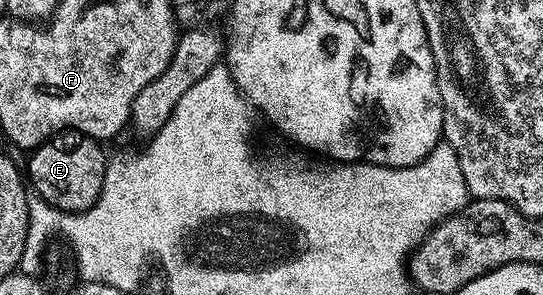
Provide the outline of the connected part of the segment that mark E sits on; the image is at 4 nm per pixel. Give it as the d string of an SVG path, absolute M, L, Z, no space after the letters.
M62 132L52 140L37 147L28 155L29 158L29 174L27 170L27 178L37 189L36 197L40 201L49 203L60 212L84 212L90 210L96 204L101 195L101 189L105 183L105 168L107 165L107 157L101 151L102 143L96 138L91 138L87 134L79 134L76 132Z

